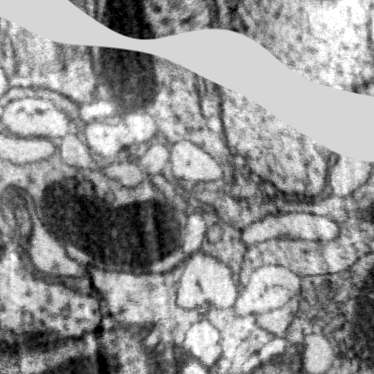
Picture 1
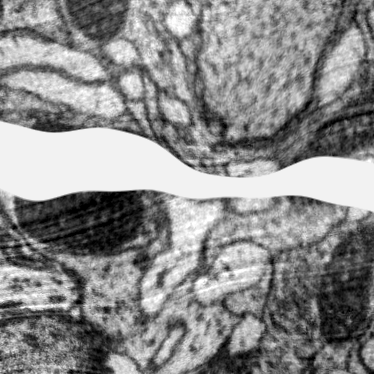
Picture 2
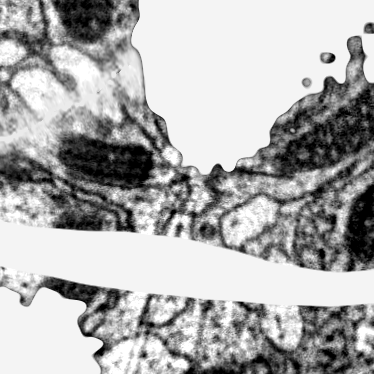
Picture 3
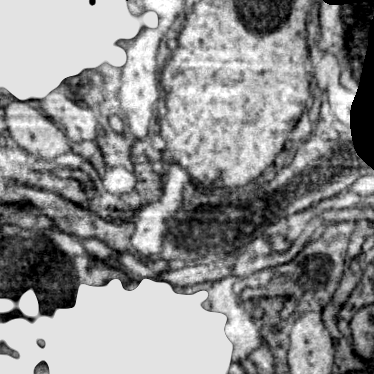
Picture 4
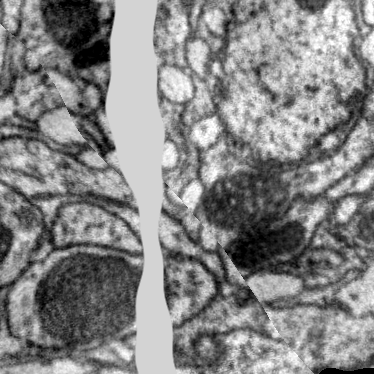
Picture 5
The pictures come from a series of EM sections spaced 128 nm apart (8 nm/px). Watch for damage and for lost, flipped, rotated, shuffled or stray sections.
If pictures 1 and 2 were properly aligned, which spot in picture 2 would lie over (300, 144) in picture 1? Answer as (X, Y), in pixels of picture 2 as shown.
(283, 56)

